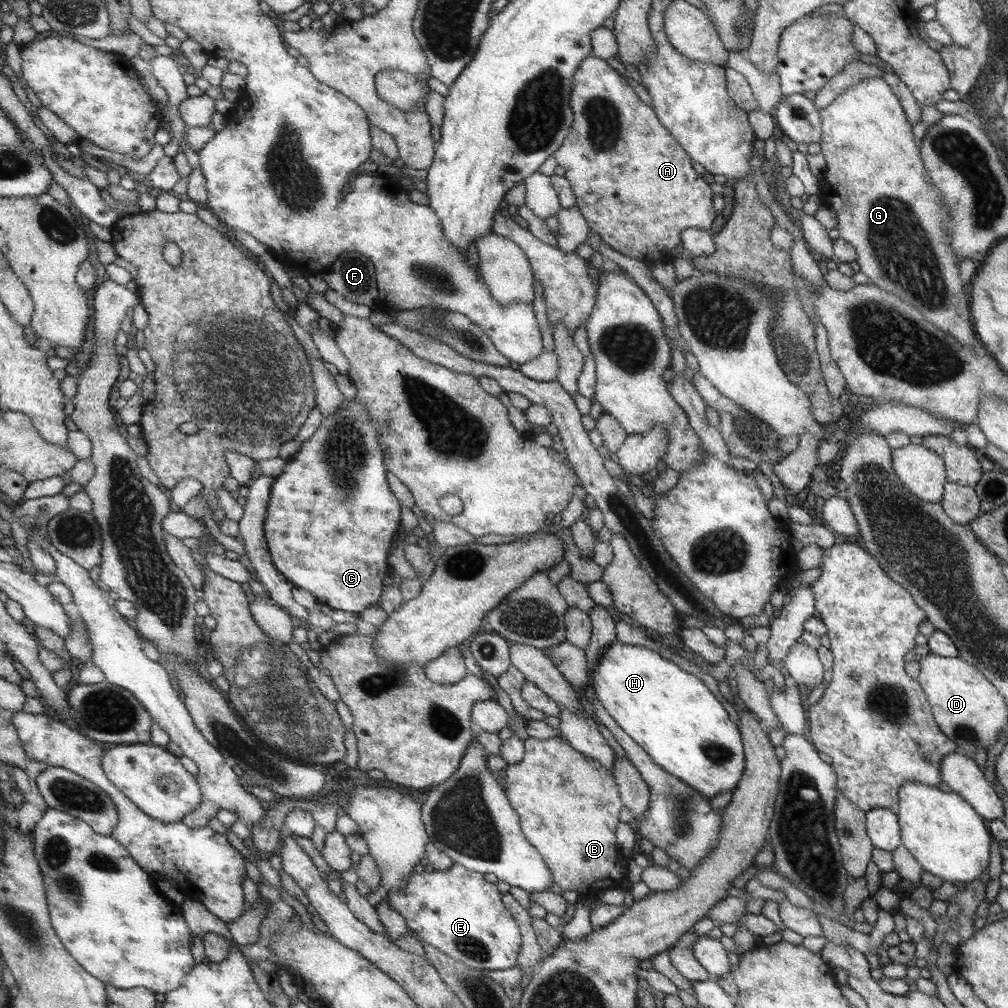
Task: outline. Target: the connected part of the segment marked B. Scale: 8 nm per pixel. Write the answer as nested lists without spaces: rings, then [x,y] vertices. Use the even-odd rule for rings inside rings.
[[[561,735],[546,740],[532,737],[524,740],[525,755],[518,763],[508,765],[505,787],[513,808],[520,813],[526,839],[545,857],[553,873],[553,882],[563,890],[576,890],[580,898],[598,898],[605,890],[623,886],[624,858],[616,840],[622,801],[613,772],[588,756],[584,756]]]

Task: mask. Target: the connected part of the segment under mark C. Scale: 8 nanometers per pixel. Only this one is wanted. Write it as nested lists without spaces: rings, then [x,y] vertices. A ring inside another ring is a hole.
[[[356,397],[323,418],[313,439],[302,443],[296,457],[275,477],[264,521],[274,567],[294,586],[311,592],[321,604],[358,615],[366,608],[378,606],[382,580],[392,572],[387,560],[392,536],[400,528],[402,508],[389,488],[380,430]]]

